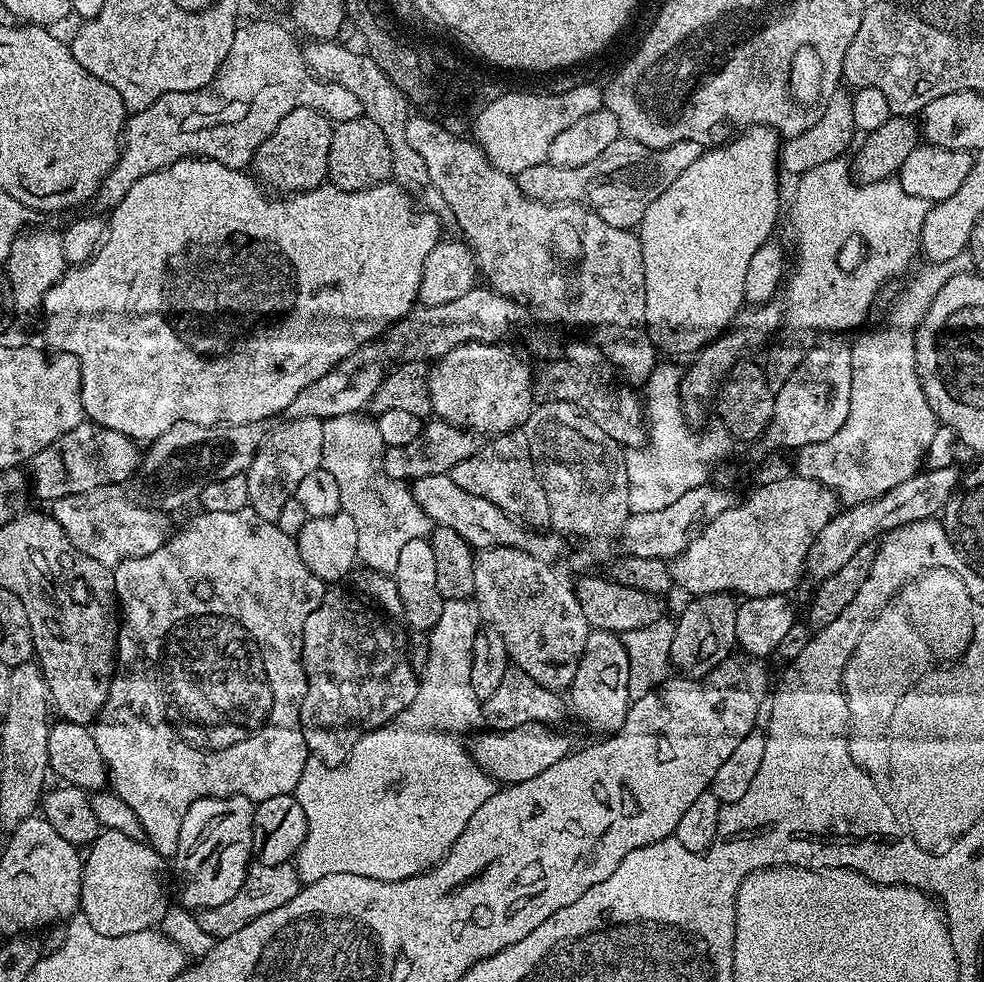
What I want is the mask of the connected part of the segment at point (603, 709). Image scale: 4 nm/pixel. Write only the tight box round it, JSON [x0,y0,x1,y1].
[568,631,632,735]

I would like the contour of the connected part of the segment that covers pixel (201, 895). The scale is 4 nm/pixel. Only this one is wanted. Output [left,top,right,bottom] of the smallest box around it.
[174,796,256,910]

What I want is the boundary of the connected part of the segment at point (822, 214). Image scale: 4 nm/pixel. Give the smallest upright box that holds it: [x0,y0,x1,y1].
[782,159,930,334]

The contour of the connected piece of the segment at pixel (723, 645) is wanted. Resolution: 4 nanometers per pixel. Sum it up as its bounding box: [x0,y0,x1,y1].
[670,592,737,678]

